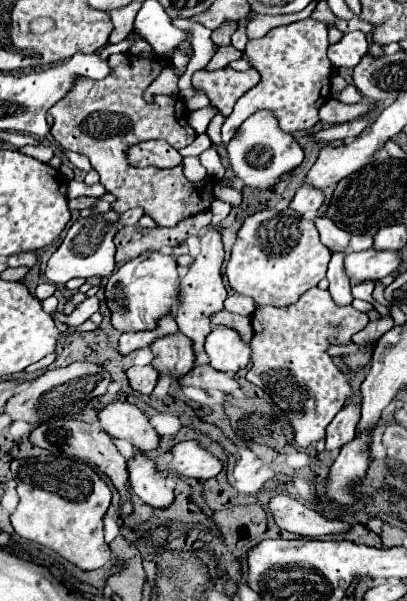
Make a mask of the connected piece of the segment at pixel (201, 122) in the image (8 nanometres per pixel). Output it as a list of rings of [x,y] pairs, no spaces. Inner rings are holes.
[[[206,106],[206,108],[202,108],[202,110],[190,112],[188,124],[194,128],[196,134],[202,134],[202,132],[206,130],[206,126],[208,126],[208,122],[210,122],[210,118],[212,118],[214,114],[216,114],[216,108],[212,108],[212,106]]]

